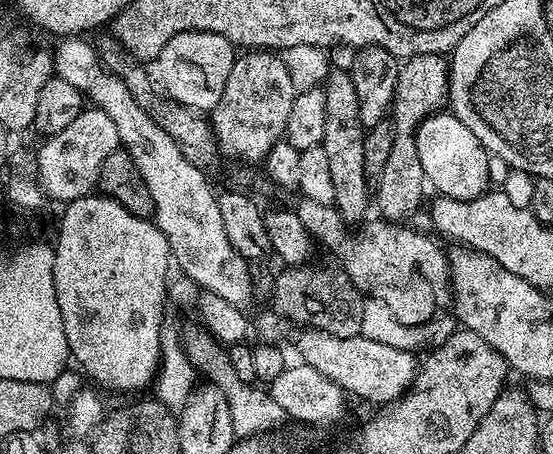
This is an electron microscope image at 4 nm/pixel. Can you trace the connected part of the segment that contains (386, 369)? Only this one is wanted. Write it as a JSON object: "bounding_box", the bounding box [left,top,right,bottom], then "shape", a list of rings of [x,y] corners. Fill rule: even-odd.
{"bounding_box":[296,328,417,407],"shape":[[[305,328],[299,330],[296,347],[301,362],[321,372],[337,383],[349,396],[356,396],[370,403],[383,407],[396,401],[407,392],[416,377],[417,358],[402,349],[400,345],[382,343],[363,334],[358,336],[331,336],[321,329]]]}

